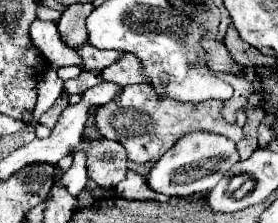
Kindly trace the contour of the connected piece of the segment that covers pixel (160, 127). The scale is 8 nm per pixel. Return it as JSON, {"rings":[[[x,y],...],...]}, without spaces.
{"rings":[[[128,85],[124,87],[110,103],[98,107],[96,125],[98,131],[112,141],[124,145],[128,159],[134,163],[152,163],[158,161],[174,143],[190,131],[210,131],[220,133],[236,143],[242,139],[242,129],[236,123],[228,123],[222,117],[220,101],[202,101],[202,103],[178,103],[172,99],[158,99],[150,85]]]}

